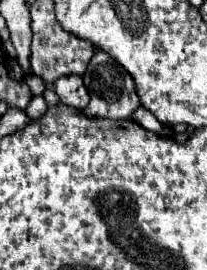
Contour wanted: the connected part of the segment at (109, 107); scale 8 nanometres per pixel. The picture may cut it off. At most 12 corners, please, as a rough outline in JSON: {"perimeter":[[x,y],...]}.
{"perimeter":[[98,50],[84,74],[88,118],[130,120],[130,74]]}

